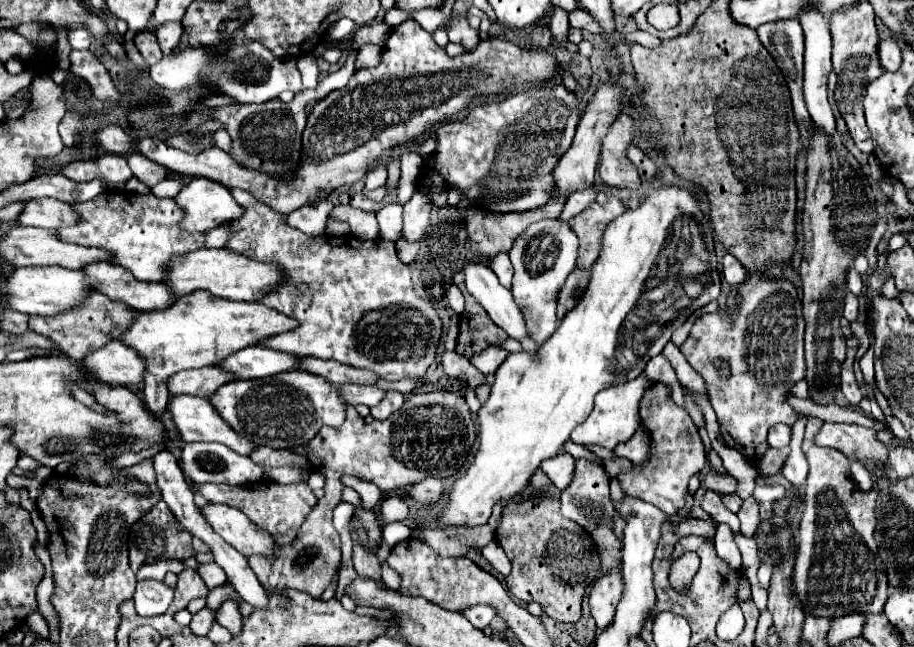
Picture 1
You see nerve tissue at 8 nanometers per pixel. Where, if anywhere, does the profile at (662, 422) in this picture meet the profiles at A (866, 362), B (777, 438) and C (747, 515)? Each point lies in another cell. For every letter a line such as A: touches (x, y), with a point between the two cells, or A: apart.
A: apart
B: apart
C: apart

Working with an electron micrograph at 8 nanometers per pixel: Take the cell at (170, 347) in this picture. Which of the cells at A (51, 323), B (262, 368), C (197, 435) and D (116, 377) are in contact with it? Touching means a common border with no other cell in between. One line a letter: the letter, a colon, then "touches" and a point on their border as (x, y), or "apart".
A: touches (127, 327)
B: touches (236, 351)
C: touches (167, 405)
D: touches (139, 354)

